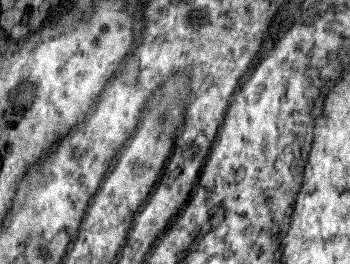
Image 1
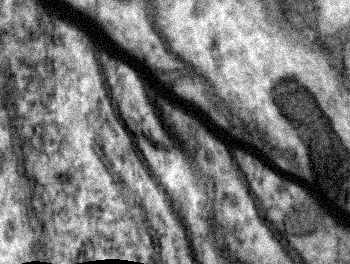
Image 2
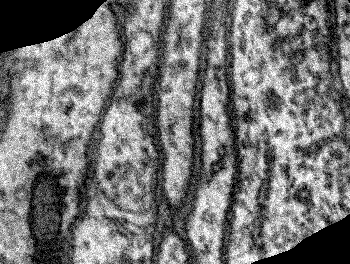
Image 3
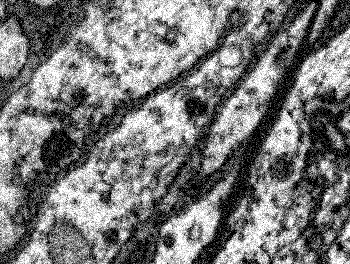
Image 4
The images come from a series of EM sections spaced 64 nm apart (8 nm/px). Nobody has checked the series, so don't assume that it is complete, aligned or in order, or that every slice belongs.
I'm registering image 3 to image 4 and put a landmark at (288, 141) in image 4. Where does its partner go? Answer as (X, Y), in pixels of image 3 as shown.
(268, 73)

